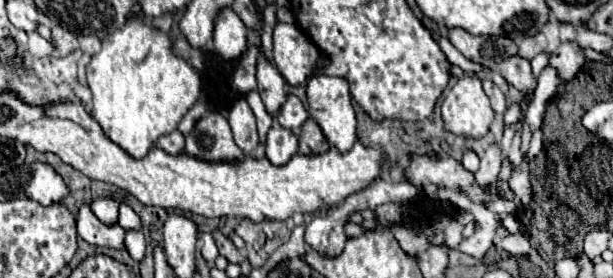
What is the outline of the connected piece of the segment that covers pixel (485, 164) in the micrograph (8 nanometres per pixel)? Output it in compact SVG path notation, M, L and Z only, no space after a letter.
M491 145L491 147L485 151L483 159L481 159L479 171L473 175L473 177L475 177L473 185L483 187L483 185L495 181L499 169L501 169L501 161L503 161L503 159L501 159L501 153L499 153L499 147L497 147L497 145Z

